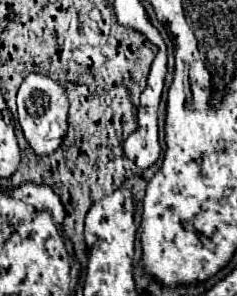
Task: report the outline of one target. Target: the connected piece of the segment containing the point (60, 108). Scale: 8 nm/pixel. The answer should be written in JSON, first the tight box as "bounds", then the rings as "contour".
{"bounds":[17,73,69,155],"contour":[[[29,73],[17,93],[17,107],[19,107],[19,123],[25,133],[27,143],[37,155],[51,155],[61,143],[67,133],[67,111],[69,101],[63,89],[49,77],[39,73]]]}

